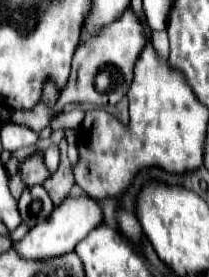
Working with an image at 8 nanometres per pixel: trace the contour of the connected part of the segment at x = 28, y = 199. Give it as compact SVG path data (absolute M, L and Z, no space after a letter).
M42 185L26 187L20 201L18 201L18 207L22 211L24 221L28 221L32 227L36 223L48 219L48 215L54 211L54 203Z

